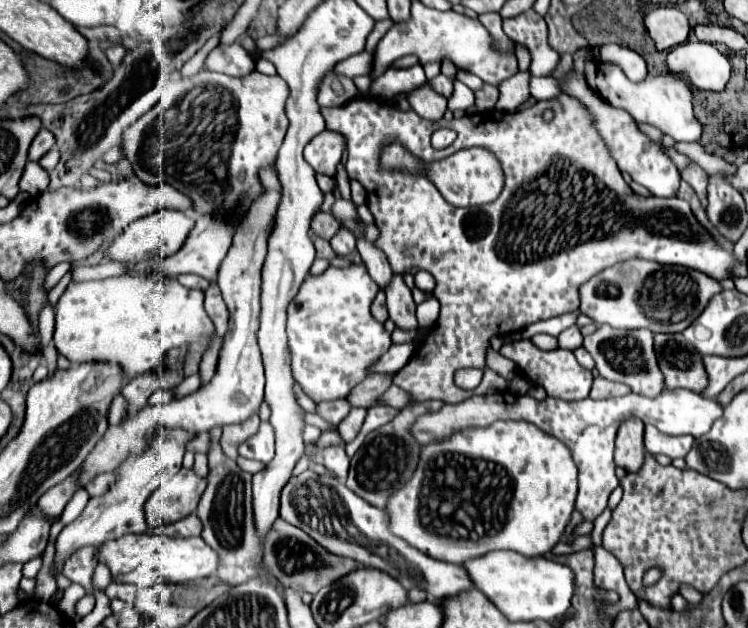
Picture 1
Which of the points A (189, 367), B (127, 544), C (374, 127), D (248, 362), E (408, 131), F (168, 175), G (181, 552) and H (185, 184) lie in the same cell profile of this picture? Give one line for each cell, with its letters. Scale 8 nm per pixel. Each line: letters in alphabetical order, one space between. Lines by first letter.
A
B G
C E
D
F H

